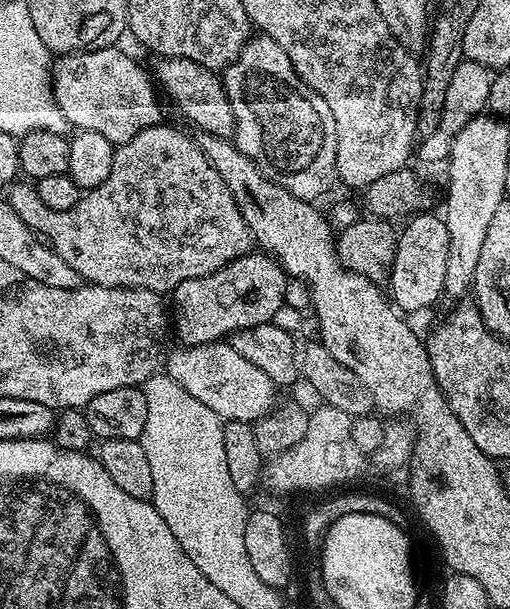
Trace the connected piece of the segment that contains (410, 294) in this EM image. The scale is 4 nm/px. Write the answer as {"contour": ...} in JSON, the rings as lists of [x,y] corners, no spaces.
{"contour":[[[421,211],[407,222],[405,229],[399,230],[394,251],[394,267],[386,282],[390,290],[390,300],[397,310],[405,314],[428,309],[444,293],[446,283],[448,242],[447,225],[443,216],[432,211]]]}

